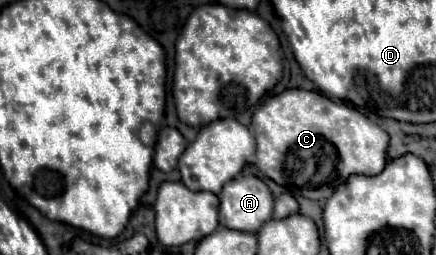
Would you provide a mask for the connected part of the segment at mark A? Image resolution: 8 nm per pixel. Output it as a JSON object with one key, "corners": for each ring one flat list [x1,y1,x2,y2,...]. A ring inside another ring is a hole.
{"corners":[[257,176,235,178,219,194,219,224,229,230,255,234,273,218,273,196]]}

